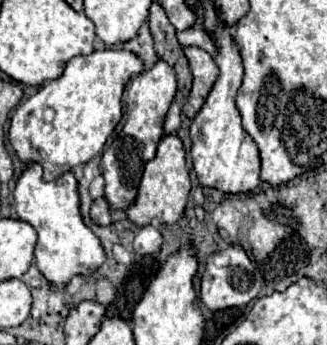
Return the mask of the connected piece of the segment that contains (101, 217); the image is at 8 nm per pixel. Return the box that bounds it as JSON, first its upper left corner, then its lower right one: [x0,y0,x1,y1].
[90,197,112,225]

